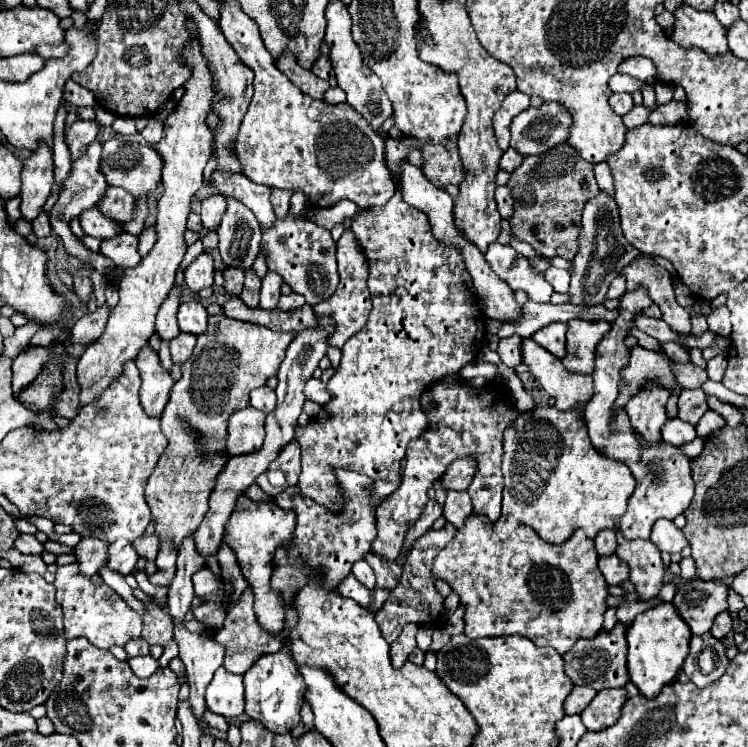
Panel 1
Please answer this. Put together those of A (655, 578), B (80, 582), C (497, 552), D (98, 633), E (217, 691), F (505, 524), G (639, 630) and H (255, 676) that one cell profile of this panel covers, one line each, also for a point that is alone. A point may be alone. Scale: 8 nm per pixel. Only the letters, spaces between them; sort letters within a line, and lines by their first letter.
A
B D
C
E
F
G
H

